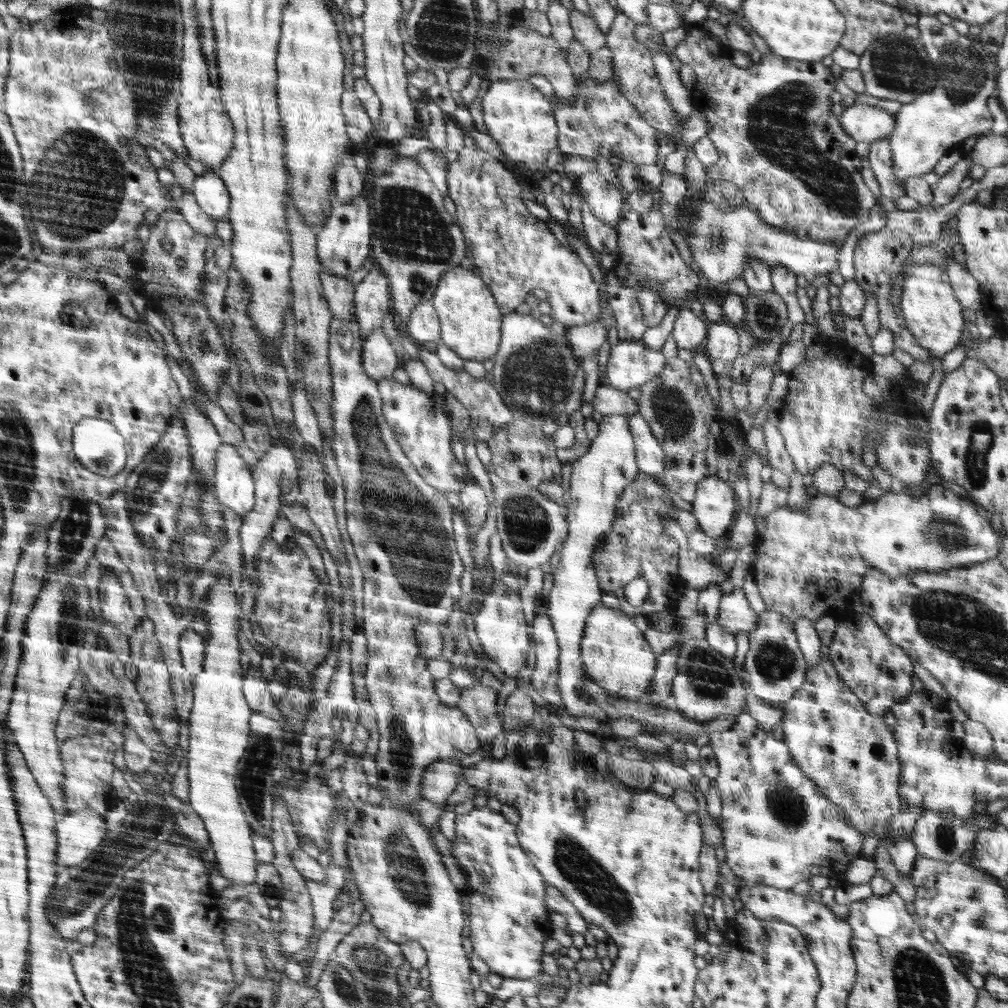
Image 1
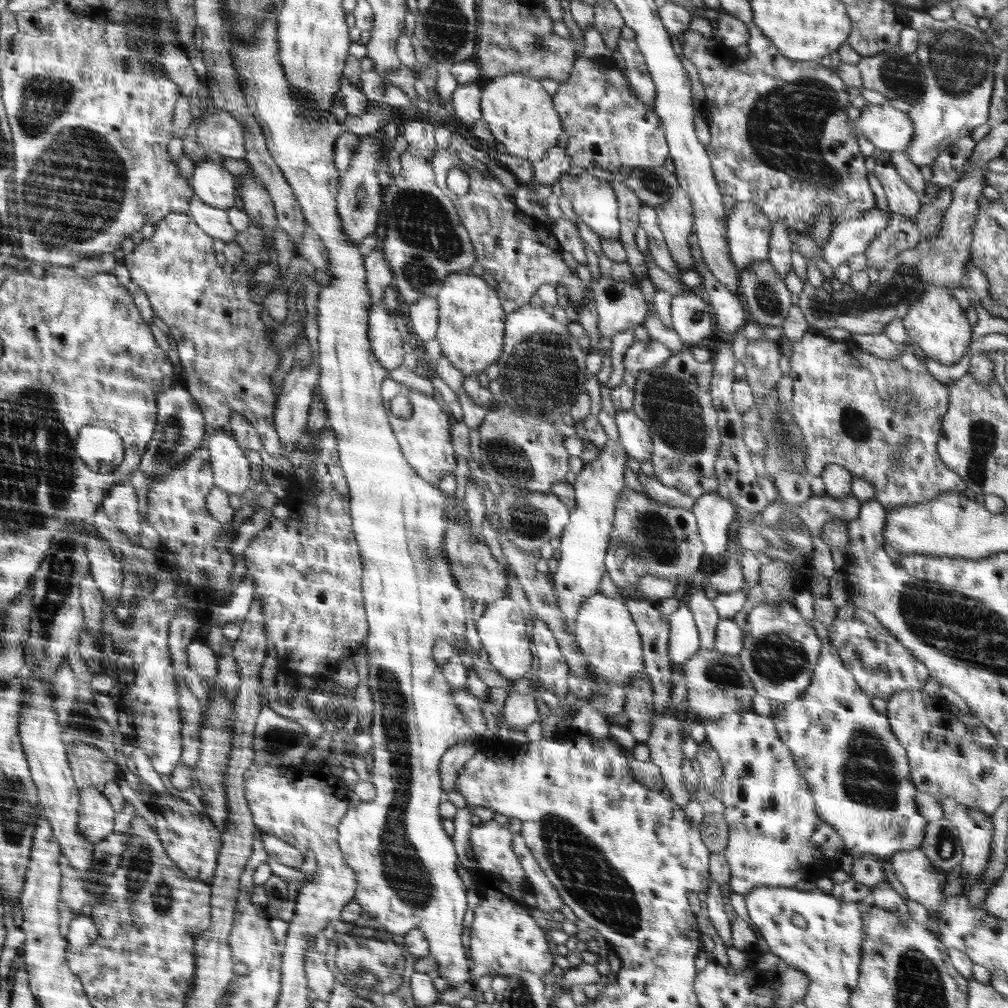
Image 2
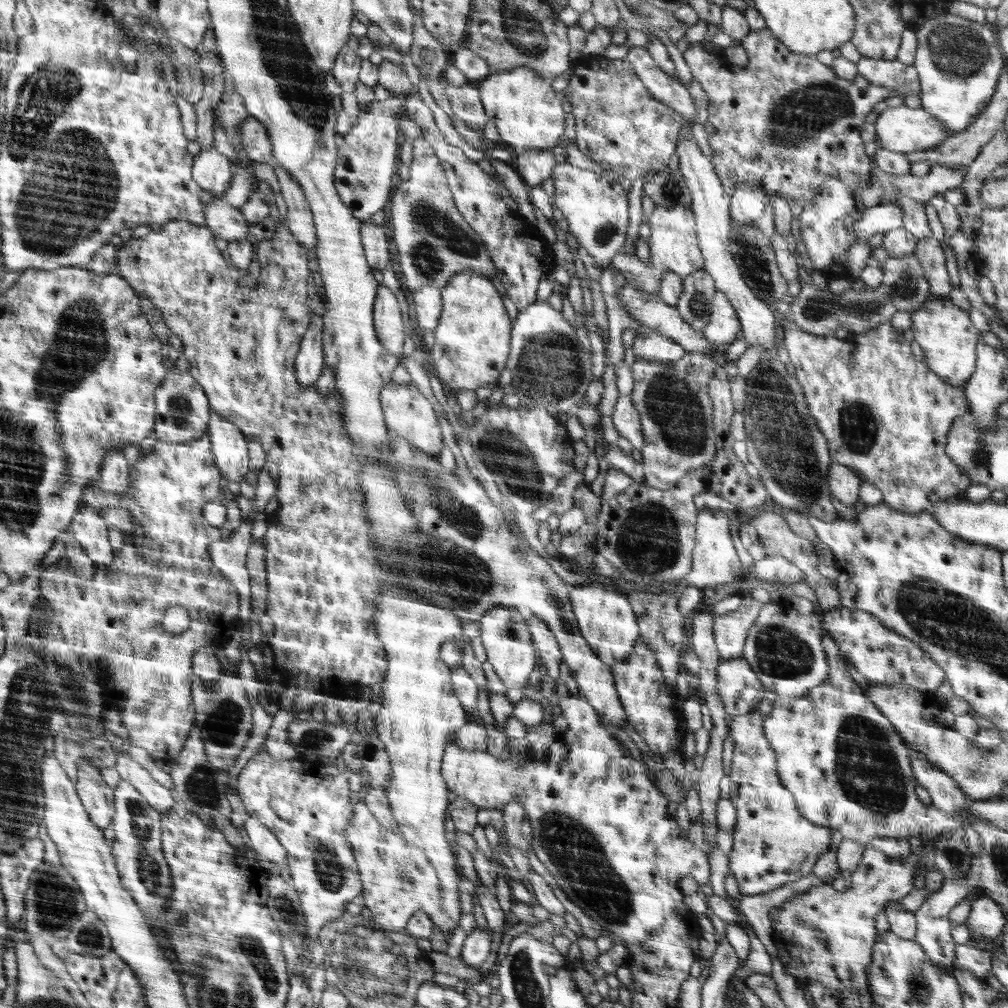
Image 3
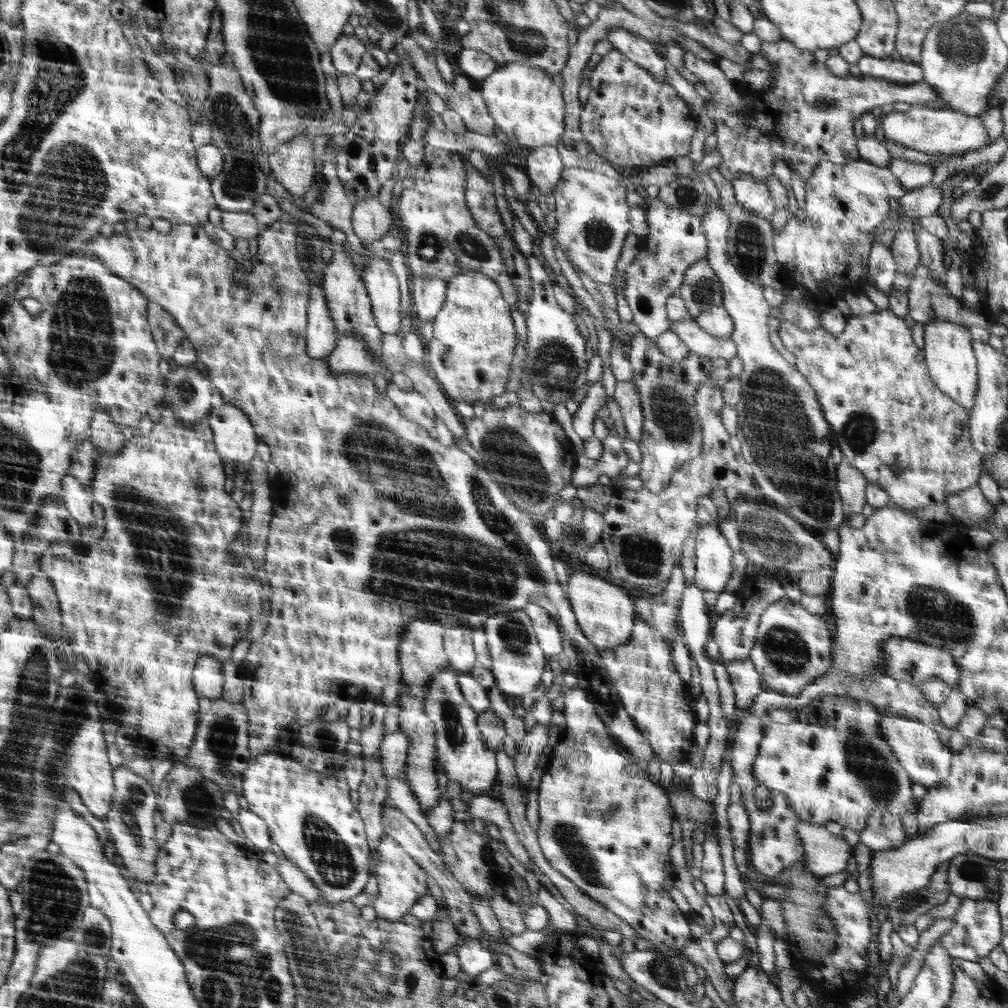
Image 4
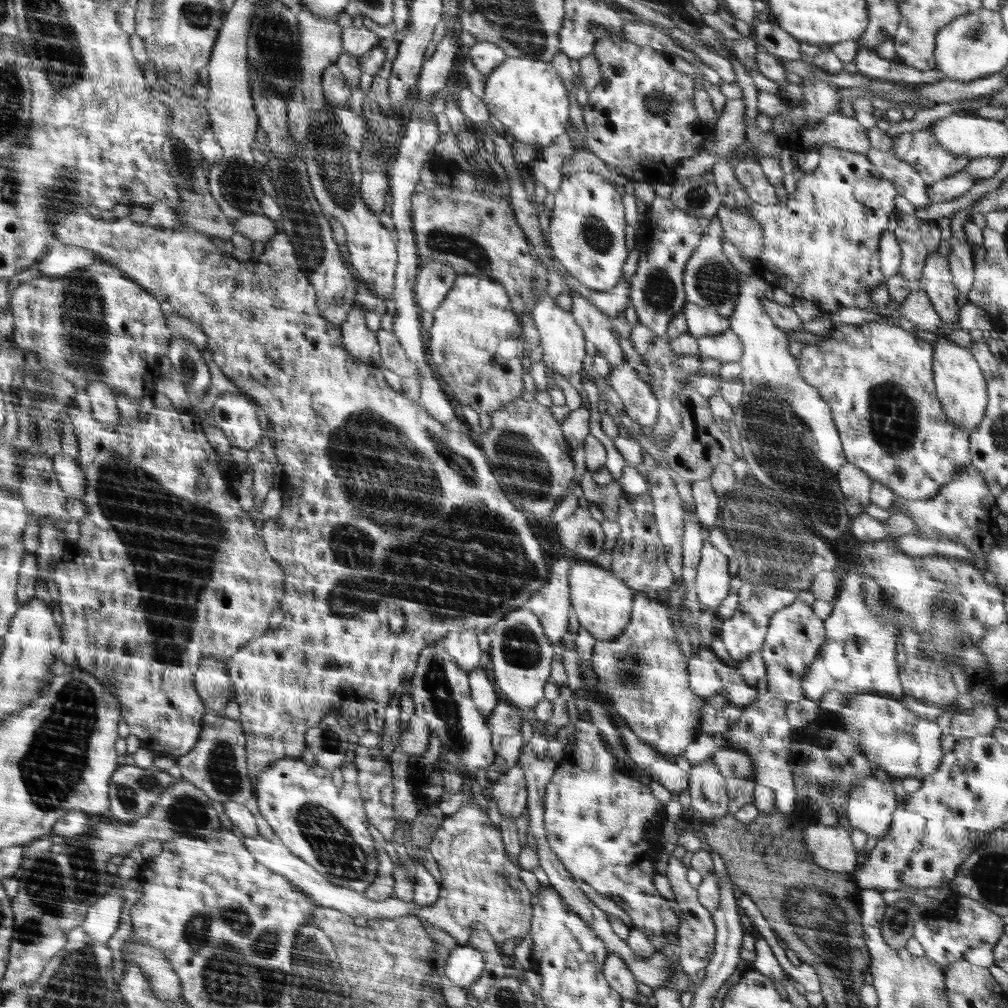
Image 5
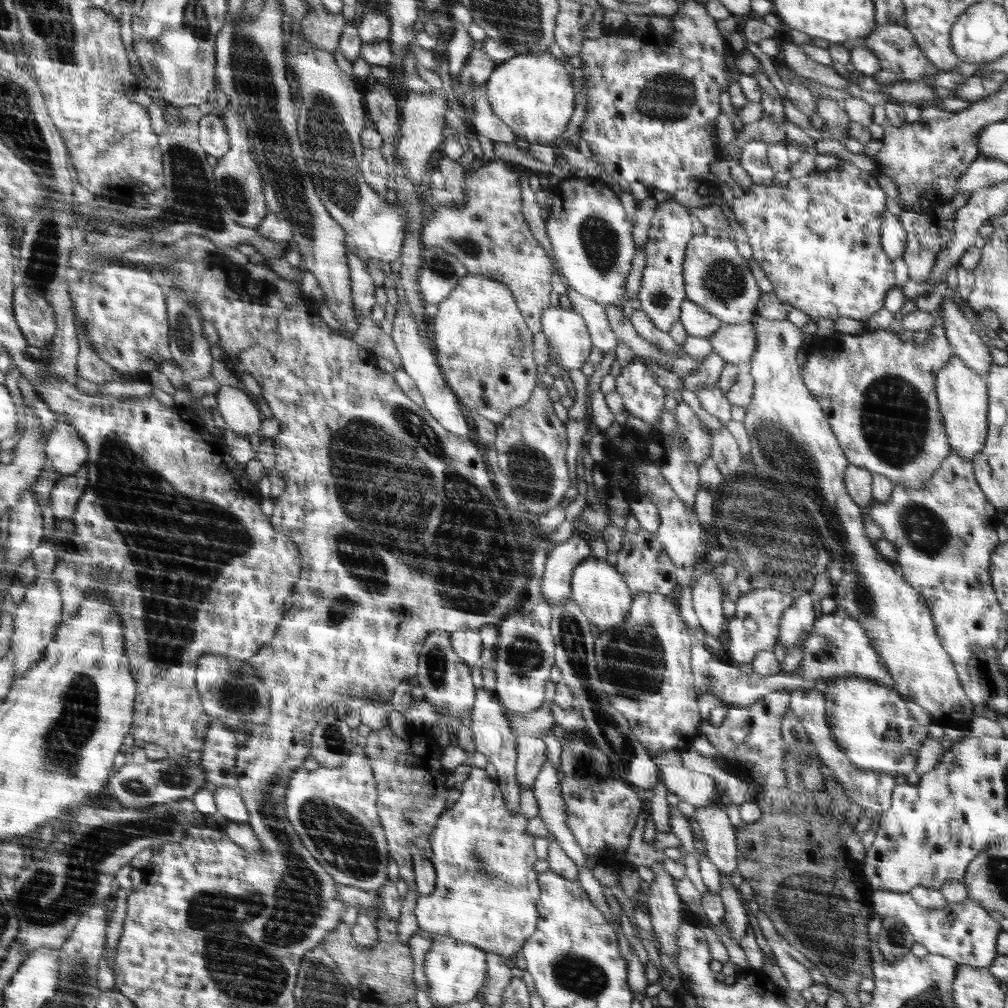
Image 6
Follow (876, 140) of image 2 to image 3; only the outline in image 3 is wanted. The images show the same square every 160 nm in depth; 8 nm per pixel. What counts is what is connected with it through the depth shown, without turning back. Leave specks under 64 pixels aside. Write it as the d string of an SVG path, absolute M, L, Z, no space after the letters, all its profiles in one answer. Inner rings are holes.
M904 104L897 107L887 107L879 113L873 125L875 126L877 143L881 144L884 149L896 153L930 150L930 148L939 147L944 139L954 135L949 134L941 120L936 120L935 116L932 116L926 109L922 107L910 108Z

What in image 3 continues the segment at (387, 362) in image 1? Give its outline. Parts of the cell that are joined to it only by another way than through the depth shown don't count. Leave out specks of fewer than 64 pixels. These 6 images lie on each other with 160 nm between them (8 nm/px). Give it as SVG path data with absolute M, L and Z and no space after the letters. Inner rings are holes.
M380 286L379 295L375 301L375 327L378 339L395 357L403 356L404 330L402 330L402 316L398 310L396 296L386 288Z

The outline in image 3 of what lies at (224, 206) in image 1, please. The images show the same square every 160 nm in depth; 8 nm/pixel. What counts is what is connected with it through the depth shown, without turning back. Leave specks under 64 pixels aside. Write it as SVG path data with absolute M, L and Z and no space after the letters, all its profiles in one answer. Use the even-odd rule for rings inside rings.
M212 149L201 150L194 158L194 167L191 170L194 180L198 182L205 192L212 193L216 199L222 199L226 189L232 181L233 164Z

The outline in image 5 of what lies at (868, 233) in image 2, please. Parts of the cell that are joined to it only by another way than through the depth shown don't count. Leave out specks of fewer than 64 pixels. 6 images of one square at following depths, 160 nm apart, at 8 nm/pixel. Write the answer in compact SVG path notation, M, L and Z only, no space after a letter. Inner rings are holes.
M964 168L964 170L949 178L940 180L940 182L936 182L932 186L927 186L928 201L932 204L952 201L966 194L980 180L982 179L970 175Z

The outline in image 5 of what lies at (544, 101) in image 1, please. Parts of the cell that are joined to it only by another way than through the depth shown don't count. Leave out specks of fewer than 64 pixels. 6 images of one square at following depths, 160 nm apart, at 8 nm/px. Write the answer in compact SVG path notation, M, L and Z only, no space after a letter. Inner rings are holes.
M508 57L488 75L483 103L499 128L505 128L520 141L543 149L557 136L566 133L568 124L568 94L550 61L532 57Z

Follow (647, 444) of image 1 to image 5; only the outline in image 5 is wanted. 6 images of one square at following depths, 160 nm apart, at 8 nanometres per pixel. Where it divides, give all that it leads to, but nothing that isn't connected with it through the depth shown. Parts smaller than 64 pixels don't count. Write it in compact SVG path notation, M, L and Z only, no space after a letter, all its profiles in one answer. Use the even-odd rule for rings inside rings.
M627 362L616 365L607 382L618 394L626 414L640 426L652 426L659 418L659 399L651 385L638 377Z

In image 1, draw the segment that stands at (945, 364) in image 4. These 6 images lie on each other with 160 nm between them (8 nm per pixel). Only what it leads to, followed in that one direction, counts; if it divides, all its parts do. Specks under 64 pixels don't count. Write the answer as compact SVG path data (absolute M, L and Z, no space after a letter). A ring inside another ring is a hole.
M915 264L907 268L907 275L903 278L900 308L903 312L907 327L915 335L924 348L927 348L939 360L960 342L962 338L962 306L952 294L948 286L947 274L935 264Z

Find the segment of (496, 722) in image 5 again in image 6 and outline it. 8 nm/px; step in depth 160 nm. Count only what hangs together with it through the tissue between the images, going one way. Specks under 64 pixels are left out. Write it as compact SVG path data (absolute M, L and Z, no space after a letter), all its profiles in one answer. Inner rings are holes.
M548 704L530 715L514 714L506 709L505 716L511 730L519 736L540 737L551 733L552 727L556 725Z

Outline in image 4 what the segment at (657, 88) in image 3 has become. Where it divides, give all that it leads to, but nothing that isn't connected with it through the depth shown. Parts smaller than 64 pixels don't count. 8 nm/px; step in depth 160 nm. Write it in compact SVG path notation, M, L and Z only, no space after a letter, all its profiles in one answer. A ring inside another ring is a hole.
M613 28L606 40L612 43L613 48L619 49L648 72L654 73L655 80L666 80L665 63L647 38L625 28Z

